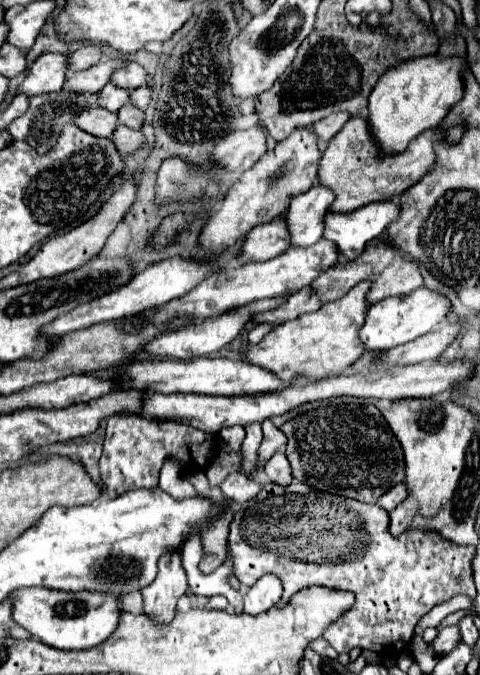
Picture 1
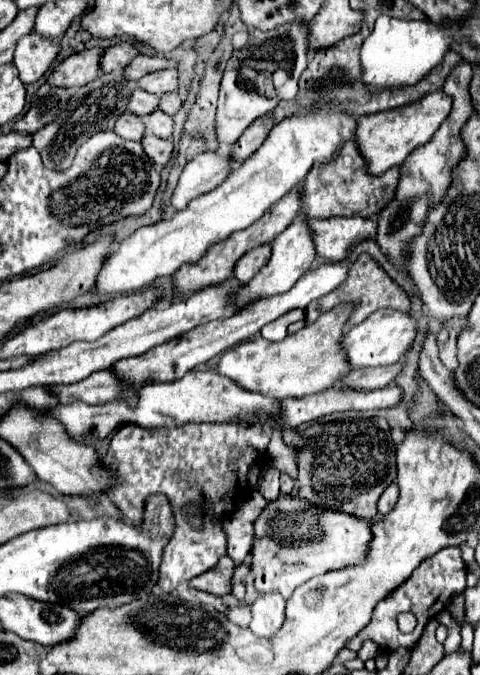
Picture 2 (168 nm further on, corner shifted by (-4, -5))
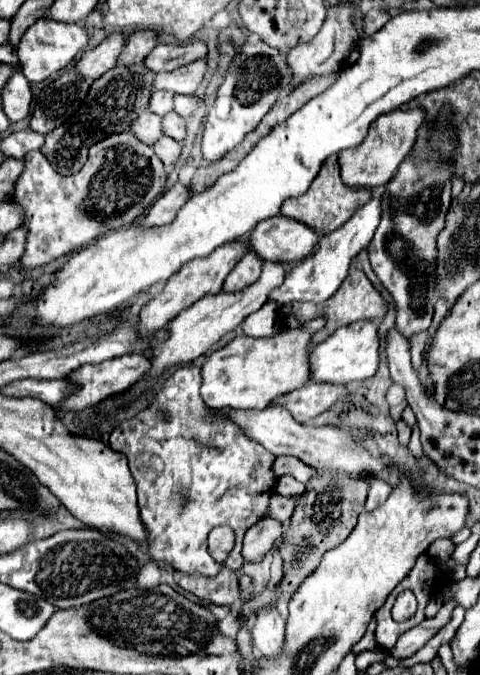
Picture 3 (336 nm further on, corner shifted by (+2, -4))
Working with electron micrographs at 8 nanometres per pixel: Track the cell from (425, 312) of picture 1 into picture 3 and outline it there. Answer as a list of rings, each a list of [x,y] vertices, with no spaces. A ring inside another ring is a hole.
[[[355,321],[353,325],[339,327],[329,339],[315,345],[309,355],[311,379],[315,383],[333,383],[347,385],[351,381],[363,381],[375,375],[379,365],[379,337],[377,323],[373,321]]]

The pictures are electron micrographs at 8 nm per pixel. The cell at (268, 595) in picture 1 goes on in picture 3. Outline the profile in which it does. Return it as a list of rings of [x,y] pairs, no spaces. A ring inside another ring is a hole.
[[[261,609],[257,621],[253,625],[253,647],[265,657],[277,657],[283,651],[285,643],[285,621],[281,619],[279,611]]]

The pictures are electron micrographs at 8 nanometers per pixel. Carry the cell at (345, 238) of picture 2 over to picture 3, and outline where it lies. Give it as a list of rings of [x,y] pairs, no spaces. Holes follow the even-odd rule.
[[[275,215],[273,219],[261,221],[247,237],[247,247],[251,253],[259,255],[261,261],[301,261],[319,243],[319,235],[307,225]]]

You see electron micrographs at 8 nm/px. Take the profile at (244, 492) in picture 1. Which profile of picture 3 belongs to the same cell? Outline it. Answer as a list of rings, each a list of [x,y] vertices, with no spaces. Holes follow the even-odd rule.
[[[293,456],[277,457],[273,465],[273,472],[277,478],[284,475],[292,475],[303,484],[306,484],[315,473],[311,466]]]

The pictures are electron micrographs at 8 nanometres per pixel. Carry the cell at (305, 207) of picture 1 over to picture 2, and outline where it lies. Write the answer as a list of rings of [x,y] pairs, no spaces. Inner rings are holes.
[[[299,212],[299,216],[271,242],[271,248],[273,248],[273,256],[271,260],[267,262],[267,266],[261,268],[261,272],[239,292],[237,296],[237,304],[243,304],[243,302],[249,302],[249,300],[259,300],[259,298],[265,298],[265,296],[273,296],[273,294],[281,294],[281,292],[287,292],[309,268],[311,268],[311,262],[315,260],[317,252],[315,252],[315,246],[313,246],[313,240],[311,240],[311,228],[307,224],[307,214],[305,212]]]

